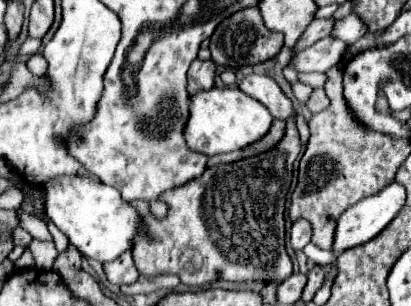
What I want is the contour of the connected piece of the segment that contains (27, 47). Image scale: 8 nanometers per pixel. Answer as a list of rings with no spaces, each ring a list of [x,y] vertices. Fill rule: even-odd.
[[[28,37],[27,40],[21,45],[19,56],[30,56],[37,53],[42,47],[42,41]]]

